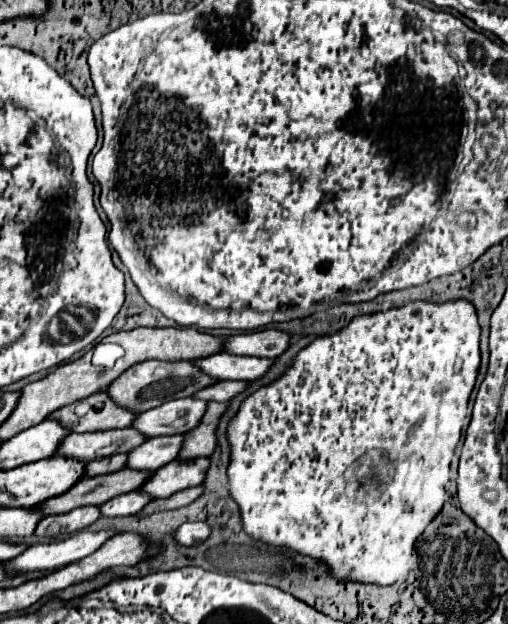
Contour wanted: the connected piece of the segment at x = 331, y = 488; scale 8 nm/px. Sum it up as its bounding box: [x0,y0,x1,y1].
[228,300,480,586]

